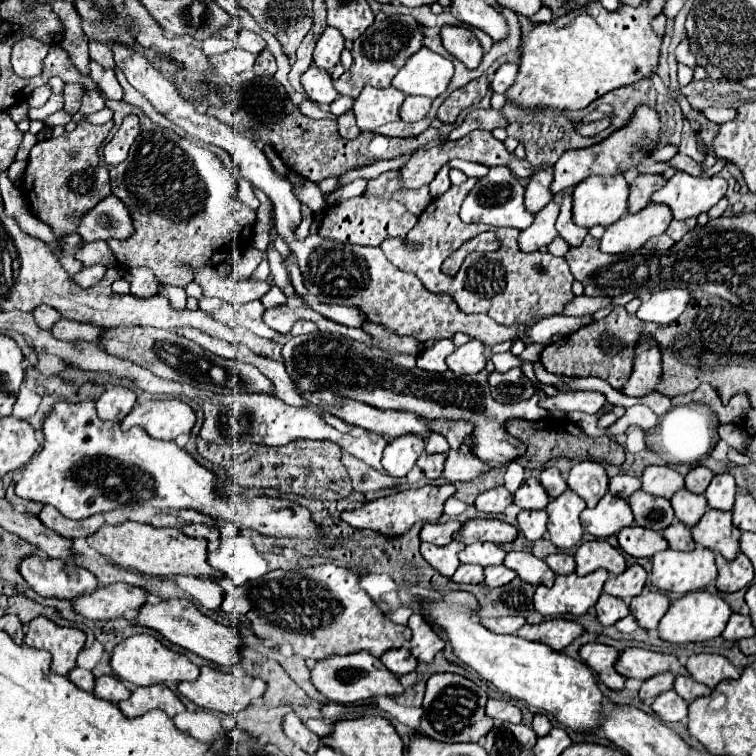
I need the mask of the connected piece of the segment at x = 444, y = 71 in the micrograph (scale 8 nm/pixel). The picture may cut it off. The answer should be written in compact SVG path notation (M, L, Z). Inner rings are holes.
M422 47L406 61L392 85L404 95L424 95L436 99L448 89L452 75L454 65L450 59Z

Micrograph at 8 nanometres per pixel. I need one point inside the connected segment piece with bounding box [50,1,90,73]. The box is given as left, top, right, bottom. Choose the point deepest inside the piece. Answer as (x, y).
(75, 41)

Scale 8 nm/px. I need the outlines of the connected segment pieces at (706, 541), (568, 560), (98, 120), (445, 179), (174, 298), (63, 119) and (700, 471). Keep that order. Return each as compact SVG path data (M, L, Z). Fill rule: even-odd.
M706 509L704 517L692 527L692 537L698 545L722 553L726 559L738 555L740 529L732 523L730 511Z
M556 553L556 555L550 555L546 559L548 567L552 567L552 571L556 575L568 575L568 573L574 573L576 569L576 563L574 563L574 557L572 555L566 555L566 553Z
M102 109L102 111L96 111L96 113L90 113L90 115L86 115L84 117L88 123L94 123L94 125L104 125L104 123L108 123L110 119L112 119L112 111L110 109Z
M446 163L446 165L438 171L438 175L434 177L434 181L430 183L430 193L432 193L434 197L438 197L438 195L442 195L442 193L446 193L446 191L448 191L448 187L450 187L448 171L450 171L450 165Z
M160 285L159 293L162 293L169 301L172 301L172 305L176 305L176 307L182 307L180 297L186 297L183 288L170 285Z
M62 109L61 111L47 117L45 120L43 120L43 122L45 125L65 126L71 120L71 115Z
M696 465L686 475L686 489L692 493L704 493L706 485L712 481L712 477L714 477L714 473L708 467Z

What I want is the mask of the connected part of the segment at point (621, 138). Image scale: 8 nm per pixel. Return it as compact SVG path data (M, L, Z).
M638 105L634 109L634 115L630 117L630 121L624 127L616 129L604 141L600 141L592 147L564 151L552 167L554 181L552 181L550 189L552 189L552 193L560 193L564 189L578 185L580 181L584 181L590 175L622 175L630 167L638 167L642 163L642 159L648 157L656 149L658 141L660 141L660 113L656 109L652 109L650 105Z

